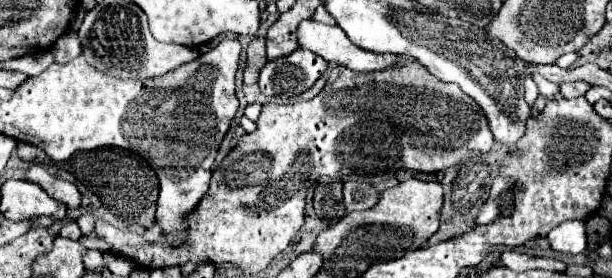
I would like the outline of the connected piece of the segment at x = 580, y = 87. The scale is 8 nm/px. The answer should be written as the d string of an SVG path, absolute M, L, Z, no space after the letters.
M576 81L576 83L560 83L560 95L566 97L566 99L580 97L580 95L584 95L588 89L590 89L590 85L584 83L584 81Z

